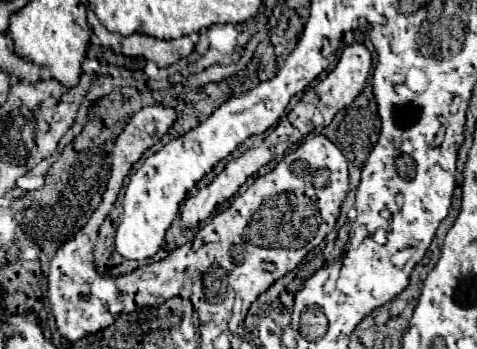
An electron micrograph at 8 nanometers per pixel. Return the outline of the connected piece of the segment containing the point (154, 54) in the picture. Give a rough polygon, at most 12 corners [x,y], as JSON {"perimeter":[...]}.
{"perimeter":[[136,33],[122,39],[126,57],[170,67],[188,57],[190,37],[162,41]]}

